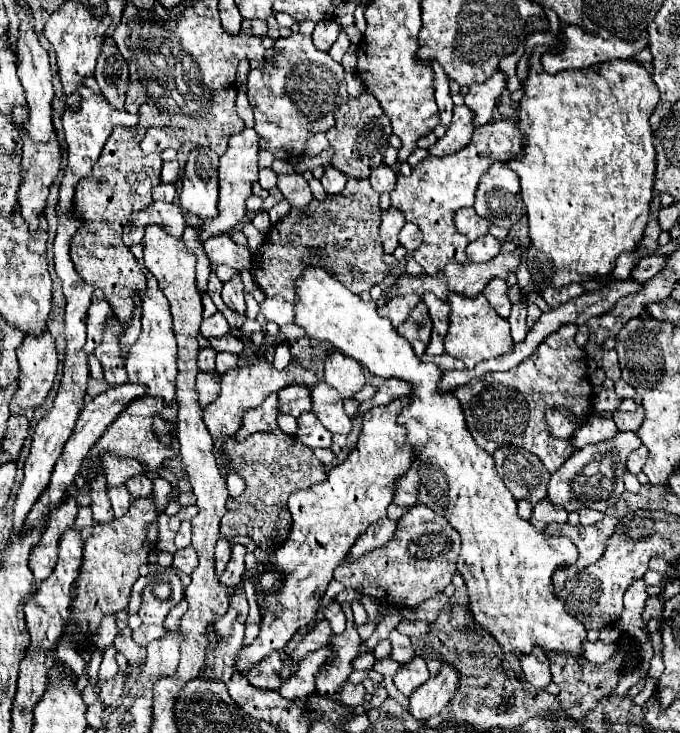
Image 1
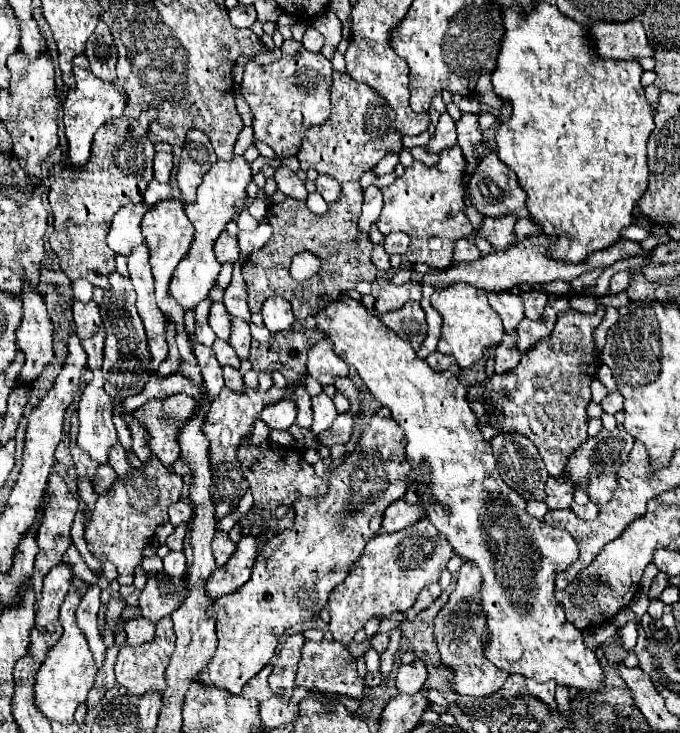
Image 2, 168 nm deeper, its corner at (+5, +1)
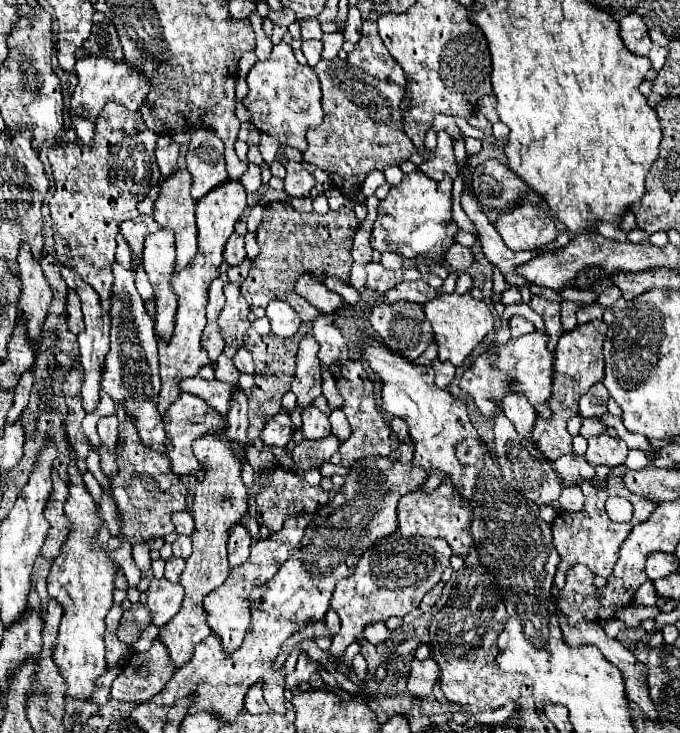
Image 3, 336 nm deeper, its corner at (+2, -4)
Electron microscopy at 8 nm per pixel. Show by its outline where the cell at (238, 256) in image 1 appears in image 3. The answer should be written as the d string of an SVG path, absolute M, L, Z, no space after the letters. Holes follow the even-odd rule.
M233 233L233 235L229 237L229 241L227 241L227 245L225 245L223 257L225 257L225 261L227 261L229 265L239 265L239 263L247 257L247 253L245 253L245 241L243 241L241 235Z

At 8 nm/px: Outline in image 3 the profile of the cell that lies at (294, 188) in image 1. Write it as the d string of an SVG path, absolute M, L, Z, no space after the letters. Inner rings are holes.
M299 161L287 163L287 177L285 177L285 191L291 197L307 197L313 189L315 179Z

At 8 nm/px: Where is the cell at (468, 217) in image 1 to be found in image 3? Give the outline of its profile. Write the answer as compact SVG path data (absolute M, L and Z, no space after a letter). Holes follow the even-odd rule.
M523 204L495 221L497 233L509 249L539 249L557 239L557 227L538 206Z

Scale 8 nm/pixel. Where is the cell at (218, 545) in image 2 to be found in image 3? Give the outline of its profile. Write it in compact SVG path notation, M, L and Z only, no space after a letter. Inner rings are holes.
M237 523L235 527L231 527L231 535L229 535L229 565L241 565L245 563L245 559L249 557L249 547L251 547L251 535L247 531L245 525Z

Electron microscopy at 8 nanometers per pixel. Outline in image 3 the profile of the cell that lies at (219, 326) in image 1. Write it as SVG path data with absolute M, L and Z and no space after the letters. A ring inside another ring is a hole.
M233 283L225 285L225 297L227 297L227 303L225 303L217 323L219 323L221 333L225 337L223 353L227 357L233 357L237 353L237 349L243 345L243 335L251 325L247 319L251 307L245 301L245 297L241 295L239 287Z

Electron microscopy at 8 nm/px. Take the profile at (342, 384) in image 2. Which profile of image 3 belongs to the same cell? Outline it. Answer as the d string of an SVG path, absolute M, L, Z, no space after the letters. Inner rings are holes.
M347 361L343 365L343 377L337 379L337 389L345 399L343 413L347 415L347 421L351 425L351 437L339 447L341 461L345 467L355 467L363 457L369 455L381 455L387 457L397 449L397 435L385 421L383 413L379 411L379 403L375 399L375 379L371 377L369 369L363 361Z

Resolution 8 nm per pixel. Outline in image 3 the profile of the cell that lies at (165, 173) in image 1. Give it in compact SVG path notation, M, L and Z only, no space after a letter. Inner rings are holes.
M171 143L169 147L163 147L163 149L157 149L155 151L155 157L157 157L157 165L161 169L161 177L169 177L175 169L177 169L177 157L179 157L179 145L177 143Z

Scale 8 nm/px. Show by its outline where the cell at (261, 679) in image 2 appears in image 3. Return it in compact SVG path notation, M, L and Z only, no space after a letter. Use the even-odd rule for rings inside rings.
M259 681L259 683L255 683L255 685L247 691L245 709L247 709L249 713L267 713L267 711L269 711L269 707L267 707L263 695L261 695L261 687L263 687L263 685L261 685L261 681Z

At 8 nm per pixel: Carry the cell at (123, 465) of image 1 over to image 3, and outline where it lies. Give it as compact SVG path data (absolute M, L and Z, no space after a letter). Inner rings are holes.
M61 267L61 275L65 279L65 283L69 285L69 289L73 289L81 303L83 303L83 319L85 319L85 331L77 337L79 341L79 359L81 359L81 365L83 365L83 371L85 371L85 377L83 377L83 387L81 387L81 399L83 399L83 407L87 413L91 413L97 403L99 403L99 387L101 387L101 367L103 367L103 361L105 361L105 355L109 353L109 329L111 329L111 317L109 313L105 313L101 309L101 301L99 301L99 295L97 291L87 285L73 269L69 267Z

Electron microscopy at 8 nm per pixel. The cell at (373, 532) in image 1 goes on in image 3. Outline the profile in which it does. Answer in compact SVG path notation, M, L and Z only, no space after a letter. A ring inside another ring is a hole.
M443 479L441 485L431 493L415 491L405 495L399 501L397 515L399 515L399 531L405 537L411 537L411 535L441 537L449 543L449 547L453 547L453 553L461 557L465 557L473 545L473 535L469 531L469 519L473 515L473 507L471 503L465 503L465 499L457 495L457 491L453 491L453 485L449 483L449 479Z

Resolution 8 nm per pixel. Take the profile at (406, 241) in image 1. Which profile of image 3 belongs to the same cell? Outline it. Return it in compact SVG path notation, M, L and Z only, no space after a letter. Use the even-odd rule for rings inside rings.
M383 253L383 257L381 257L381 265L391 271L401 269L401 263L403 263L403 259L397 253Z

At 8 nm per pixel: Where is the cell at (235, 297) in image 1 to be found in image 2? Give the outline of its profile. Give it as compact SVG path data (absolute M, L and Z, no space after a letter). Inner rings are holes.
M230 316L230 346L236 350L238 358L248 358L248 350L250 350L250 342L252 342L252 336L250 336L250 328L246 322L242 322L240 318L234 318Z

